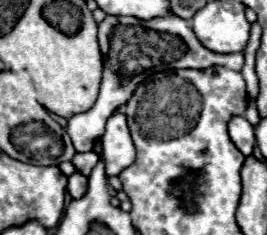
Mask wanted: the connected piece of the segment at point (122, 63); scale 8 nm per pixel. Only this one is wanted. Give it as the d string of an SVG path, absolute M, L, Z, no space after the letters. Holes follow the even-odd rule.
M106 16L98 24L98 42L100 50L104 54L104 78L100 86L100 96L96 104L84 112L76 114L68 120L68 136L76 148L76 152L90 152L94 146L94 140L104 134L106 120L128 102L132 96L132 90L144 80L148 70L156 68L210 68L210 66L226 66L230 70L240 70L244 64L244 54L232 52L232 54L216 54L200 44L196 38L192 26L188 20L178 18L178 16L166 16L166 18L154 18L154 20L136 20L136 18L126 18L126 16ZM116 28L116 34L114 34ZM120 30L126 30L124 38L120 36Z

